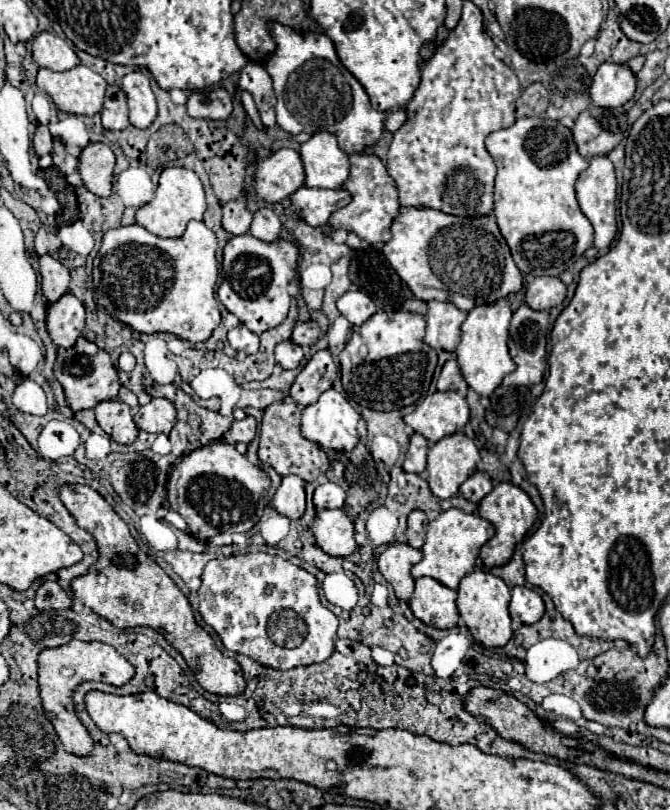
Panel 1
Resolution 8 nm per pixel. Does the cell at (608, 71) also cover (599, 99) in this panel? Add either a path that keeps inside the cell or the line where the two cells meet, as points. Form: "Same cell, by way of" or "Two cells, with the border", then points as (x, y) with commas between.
Same cell, by way of (616, 90)

